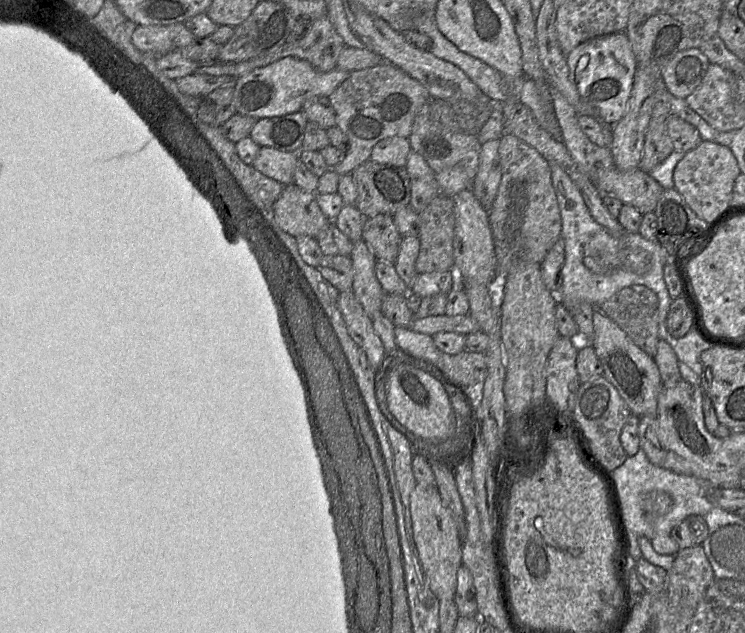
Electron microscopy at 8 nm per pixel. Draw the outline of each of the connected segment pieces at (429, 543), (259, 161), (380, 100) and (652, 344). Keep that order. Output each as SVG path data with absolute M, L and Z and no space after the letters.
M419 485L410 495L413 539L431 591L439 600L453 600L457 572L462 565L461 538L457 523L444 506L435 485Z
M261 147L252 165L262 174L288 185L294 182L298 162L299 153Z
M382 62L381 64L370 67L370 68L365 68L361 70L356 70L352 71L349 73L349 76L334 90L334 92L329 96L329 100L335 110L336 114L336 126L339 127L348 137L349 139L349 146L348 149L346 150L346 156L342 160L342 162L338 163L336 166L333 168L328 168L334 170L337 174L339 175L345 175L345 174L351 174L352 171L361 165L362 163L368 161L371 156L371 152L373 150L373 147L381 140L392 137L392 136L401 136L404 138L409 137L411 130L412 130L412 125L414 118L419 111L419 109L430 100L430 95L425 88L424 85L422 85L419 81L416 79L412 78L410 75L408 75L406 72L401 70L400 68L394 66L393 64L389 62Z
M644 285L625 287L600 305L593 305L613 320L649 356L657 353L658 338L658 297Z

